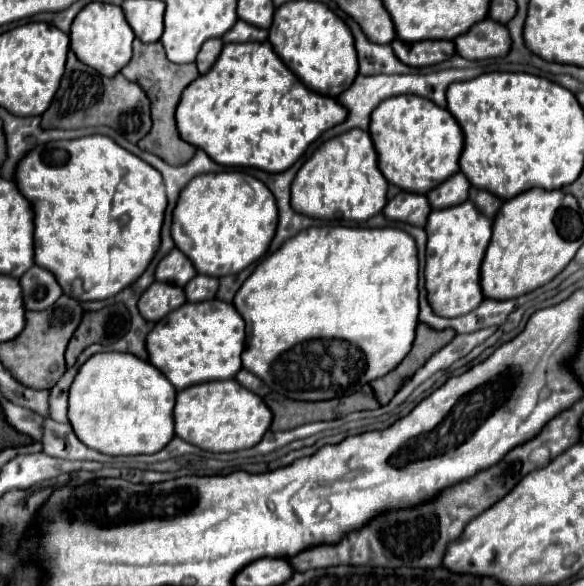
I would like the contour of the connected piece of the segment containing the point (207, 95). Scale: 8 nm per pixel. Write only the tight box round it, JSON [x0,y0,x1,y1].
[176,41,346,173]

